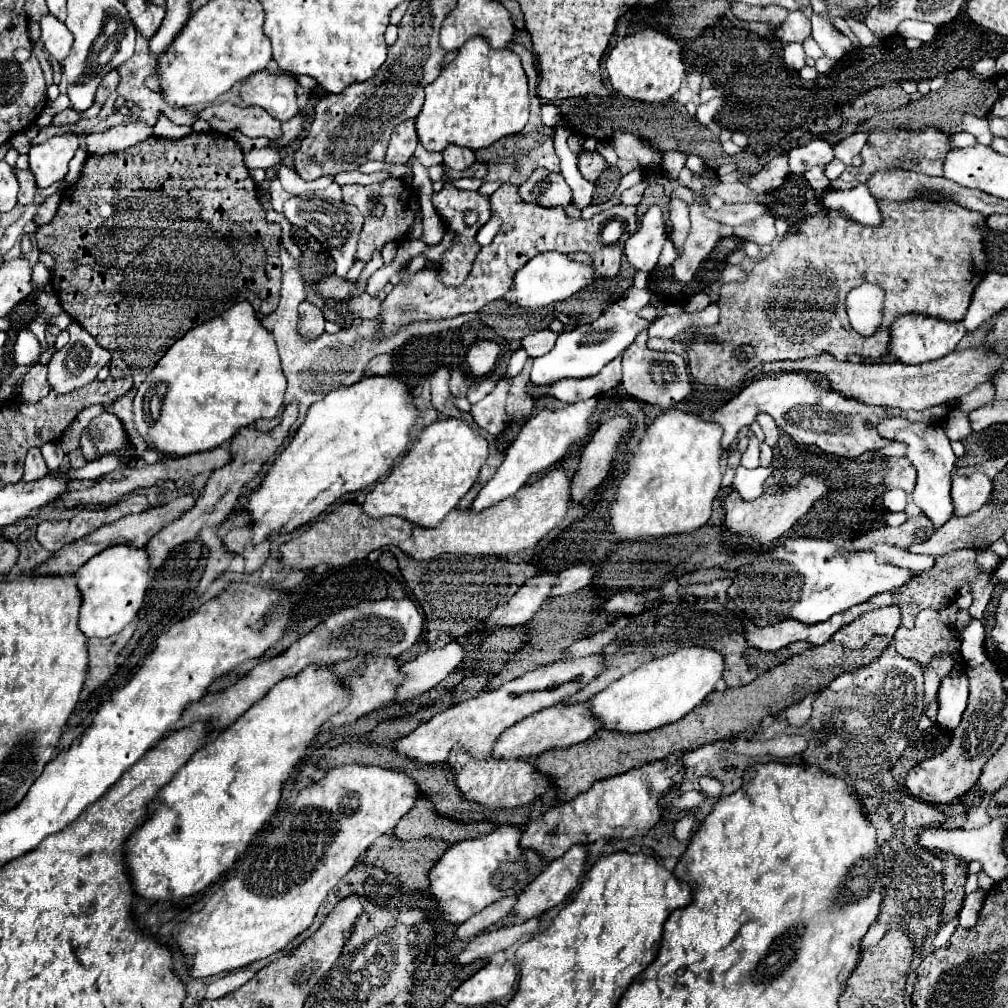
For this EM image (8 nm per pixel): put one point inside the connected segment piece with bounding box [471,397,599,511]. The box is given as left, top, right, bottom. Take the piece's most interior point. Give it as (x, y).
(545, 439)

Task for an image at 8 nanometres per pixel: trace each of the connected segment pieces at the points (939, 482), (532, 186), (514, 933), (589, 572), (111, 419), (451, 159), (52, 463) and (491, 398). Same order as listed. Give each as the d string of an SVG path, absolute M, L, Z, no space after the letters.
M885 419L879 425L879 433L893 441L905 441L909 445L907 459L917 469L917 485L913 491L913 501L917 507L923 509L923 513L933 521L935 529L943 527L947 519L953 515L953 499L951 499L951 475L955 469L955 453L949 445L949 437L941 433L939 427L927 427L927 425L913 425L907 419Z
M535 169L529 179L519 187L521 199L543 207L557 207L571 203L571 187L561 173L549 169Z
M533 917L525 923L517 923L511 927L501 927L493 931L479 933L457 957L457 963L471 963L475 959L487 959L497 951L509 949L513 943L517 943L525 935L535 935L539 931L539 919Z
M579 563L573 567L567 567L565 571L559 573L559 581L553 587L553 597L555 595L569 595L575 593L587 585L591 585L591 581L595 579L595 569L589 563Z
M105 413L91 421L89 429L81 433L81 451L91 461L105 453L119 453L127 445L121 421L113 413Z
M451 145L443 151L443 163L455 171L467 169L471 163L475 161L475 153L467 147L459 147L459 145Z
M45 443L41 447L41 453L43 453L43 458L47 461L47 467L49 469L57 469L61 465L63 455L65 455L59 443Z
M501 377L497 387L479 403L475 403L471 407L471 413L473 413L473 419L485 427L491 435L497 435L501 433L507 423L509 423L509 417L505 413L505 403L507 403L507 397L509 397L509 389L511 389L511 383L513 379L511 377Z

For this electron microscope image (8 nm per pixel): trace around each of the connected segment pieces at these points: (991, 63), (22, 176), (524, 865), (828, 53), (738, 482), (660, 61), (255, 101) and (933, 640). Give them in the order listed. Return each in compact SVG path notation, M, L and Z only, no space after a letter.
M985 58L982 60L979 60L975 65L973 66L973 69L977 71L980 75L983 75L983 77L991 78L994 77L996 74L996 64L995 59L993 58Z
M15 171L17 173L17 181L21 185L21 191L19 191L19 203L21 205L27 205L27 203L33 203L33 197L37 193L37 183L35 183L35 177L31 175L31 171Z
M499 825L495 831L481 835L479 839L453 843L445 851L429 873L431 893L439 901L445 921L459 925L487 905L507 895L519 895L547 867L547 861L535 849L521 847L521 835L523 831L515 825Z
M811 15L813 23L813 39L823 49L825 57L829 59L841 59L845 53L851 51L851 41L845 33L837 31L823 15Z
M739 465L735 469L735 479L733 479L733 487L739 491L739 495L743 499L755 499L763 494L767 487L769 477L769 469L757 467L755 469L746 469L743 465Z
M645 27L639 33L623 37L605 61L605 69L613 89L629 99L639 99L647 103L659 103L669 99L685 79L685 65L681 47L673 37L661 33L659 29Z
M255 73L241 85L241 97L245 91L245 101L249 105L259 105L275 119L289 121L299 111L295 101L295 87L297 83L291 75L259 77L259 73Z
M925 609L917 615L913 629L899 627L893 639L901 655L919 661L923 667L931 661L933 655L941 651L949 651L955 661L961 659L959 641L955 641L953 629L939 625L931 609Z

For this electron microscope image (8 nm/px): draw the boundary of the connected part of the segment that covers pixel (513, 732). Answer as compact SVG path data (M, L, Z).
M583 701L583 703L575 703L575 705L553 705L549 709L543 709L519 723L515 723L515 727L509 727L497 741L495 749L493 749L493 757L529 757L535 759L539 757L543 751L553 749L553 747L569 747L575 743L581 743L585 739L589 739L591 735L595 735L603 725L599 723L599 719L595 719L595 715L591 715L591 701Z

